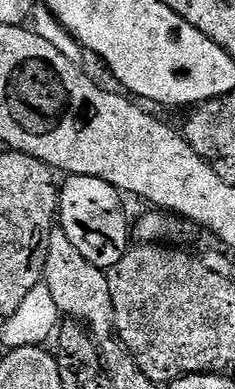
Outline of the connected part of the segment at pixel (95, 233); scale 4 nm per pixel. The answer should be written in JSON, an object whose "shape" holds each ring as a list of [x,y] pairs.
{"shape":[[[69,175],[63,180],[58,191],[58,226],[90,265],[105,269],[113,267],[128,252],[130,219],[128,223],[123,201],[121,192],[98,177]]]}

